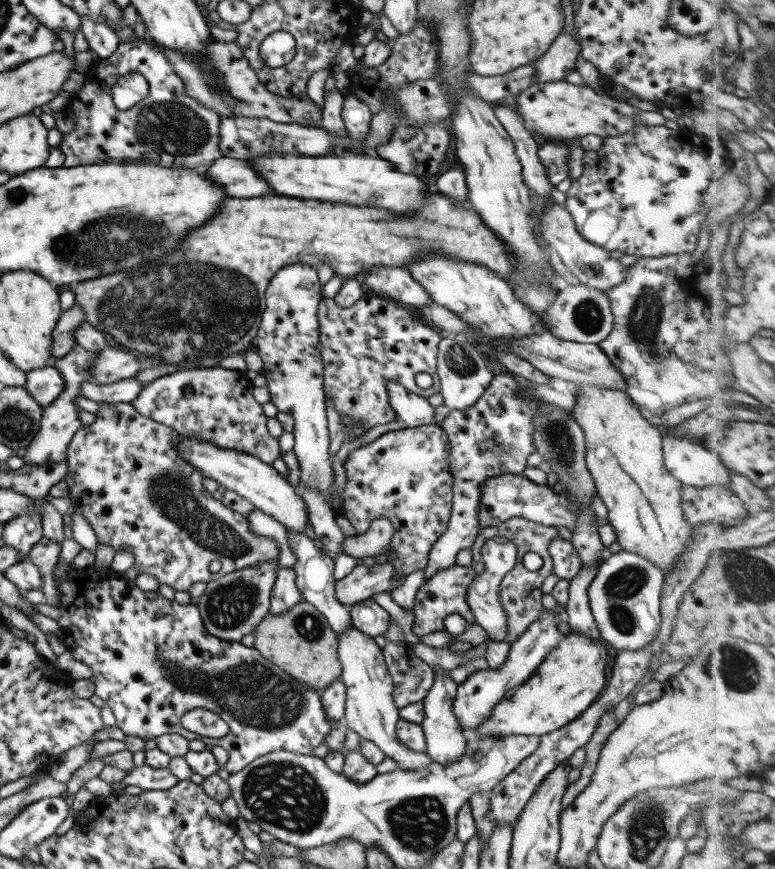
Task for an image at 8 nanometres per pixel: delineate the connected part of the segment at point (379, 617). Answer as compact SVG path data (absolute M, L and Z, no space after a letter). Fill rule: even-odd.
M368 598L348 607L351 624L360 633L372 638L384 635L390 623L390 616L384 607Z

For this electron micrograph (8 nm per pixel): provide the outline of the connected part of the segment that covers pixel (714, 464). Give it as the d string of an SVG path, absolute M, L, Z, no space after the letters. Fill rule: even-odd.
M664 433L662 439L664 464L668 472L675 476L683 485L706 487L710 485L732 486L732 470L728 468L723 458L722 451L716 456L702 445L699 439L680 437Z

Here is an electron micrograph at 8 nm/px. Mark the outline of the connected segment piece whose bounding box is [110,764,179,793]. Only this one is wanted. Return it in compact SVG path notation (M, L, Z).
M144 764L128 772L120 782L113 782L110 785L114 793L120 793L128 785L139 786L142 790L168 790L178 781L169 768L157 769Z

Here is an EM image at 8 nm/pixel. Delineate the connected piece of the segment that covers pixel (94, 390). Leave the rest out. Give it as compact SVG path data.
M132 377L109 385L84 382L80 386L80 394L88 398L88 400L94 400L98 403L130 403L132 400L135 400L142 388L142 382L138 381L136 377Z

